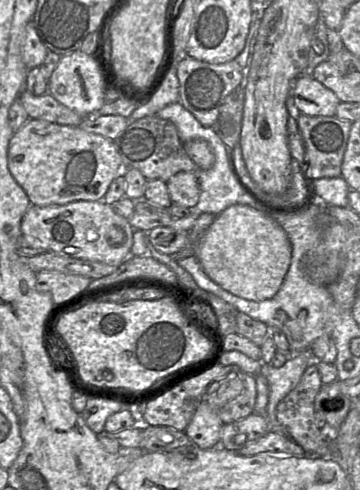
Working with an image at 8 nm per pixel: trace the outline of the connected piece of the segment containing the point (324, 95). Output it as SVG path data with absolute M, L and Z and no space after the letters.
M300 75L290 95L301 114L308 116L334 116L341 103L333 91L310 75Z

